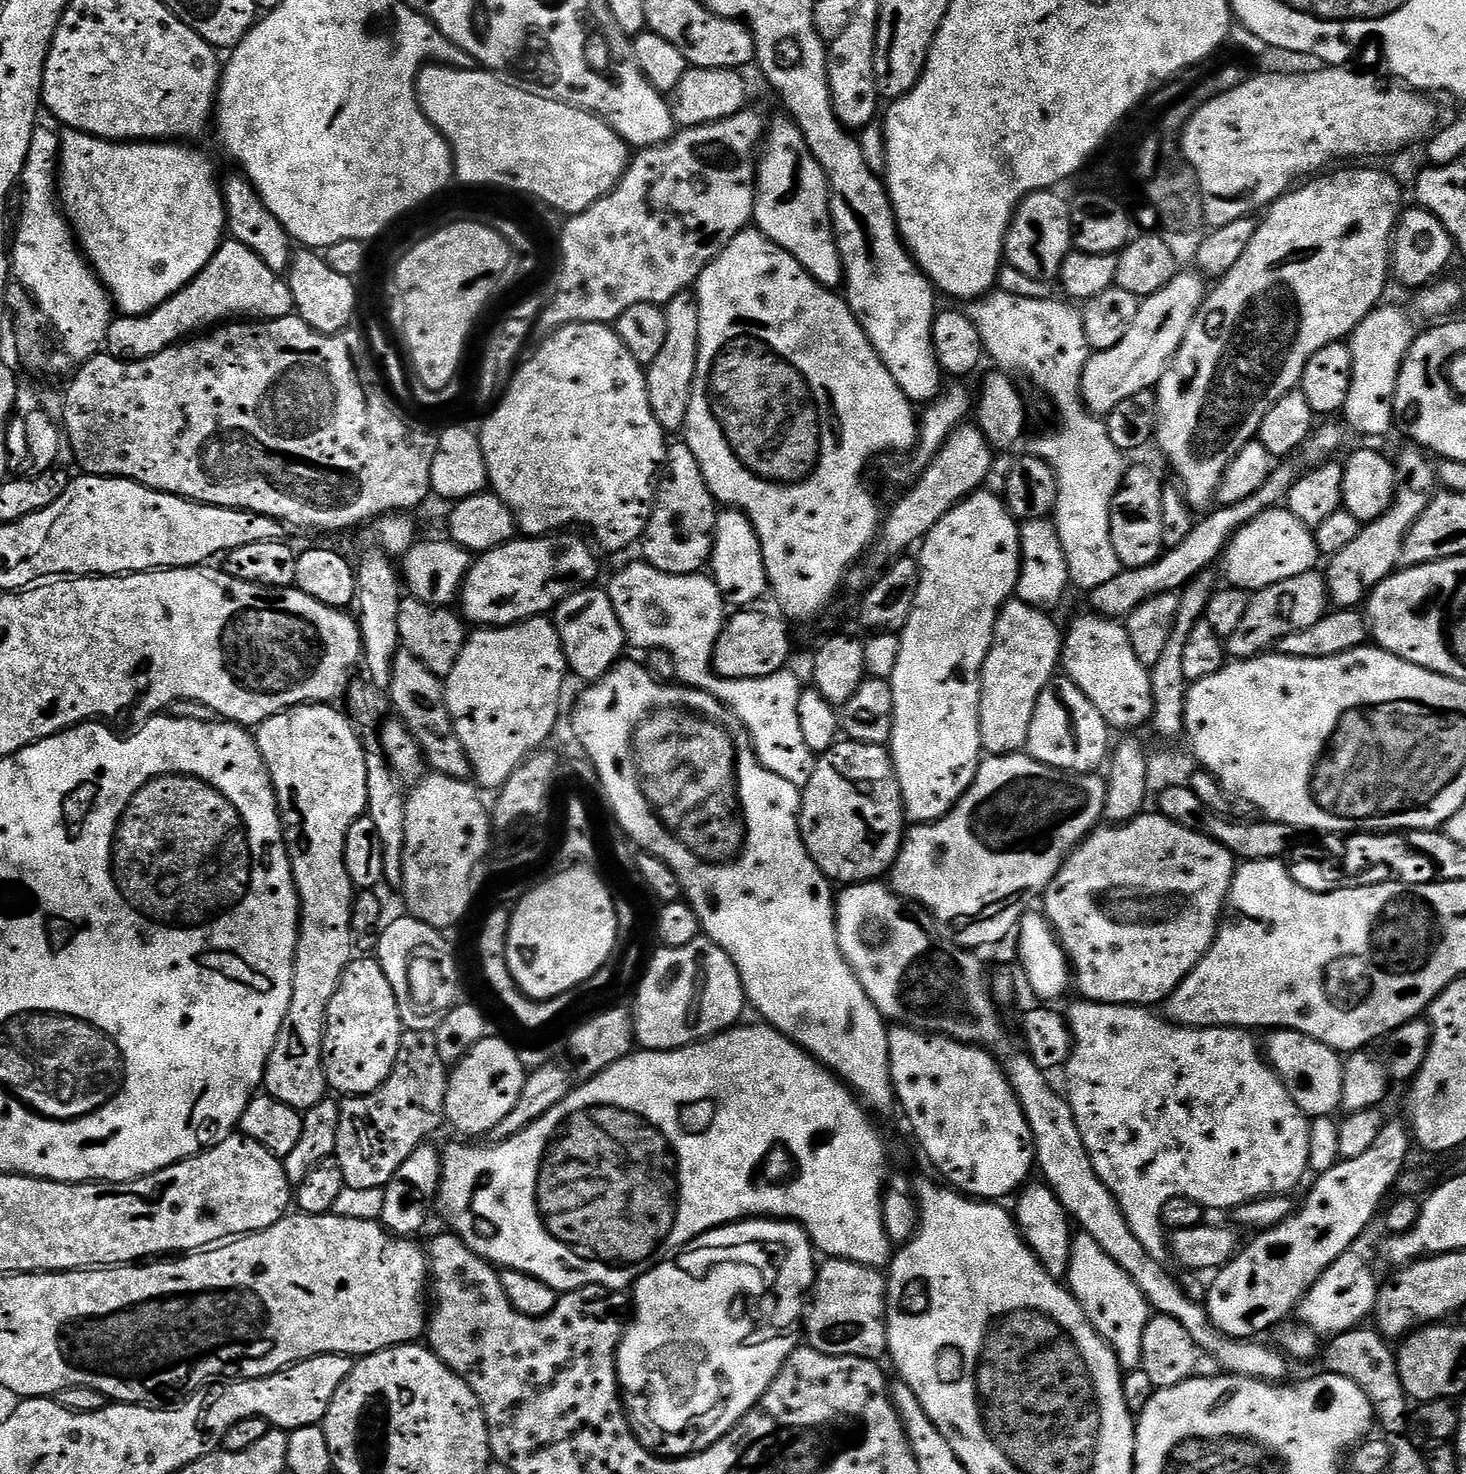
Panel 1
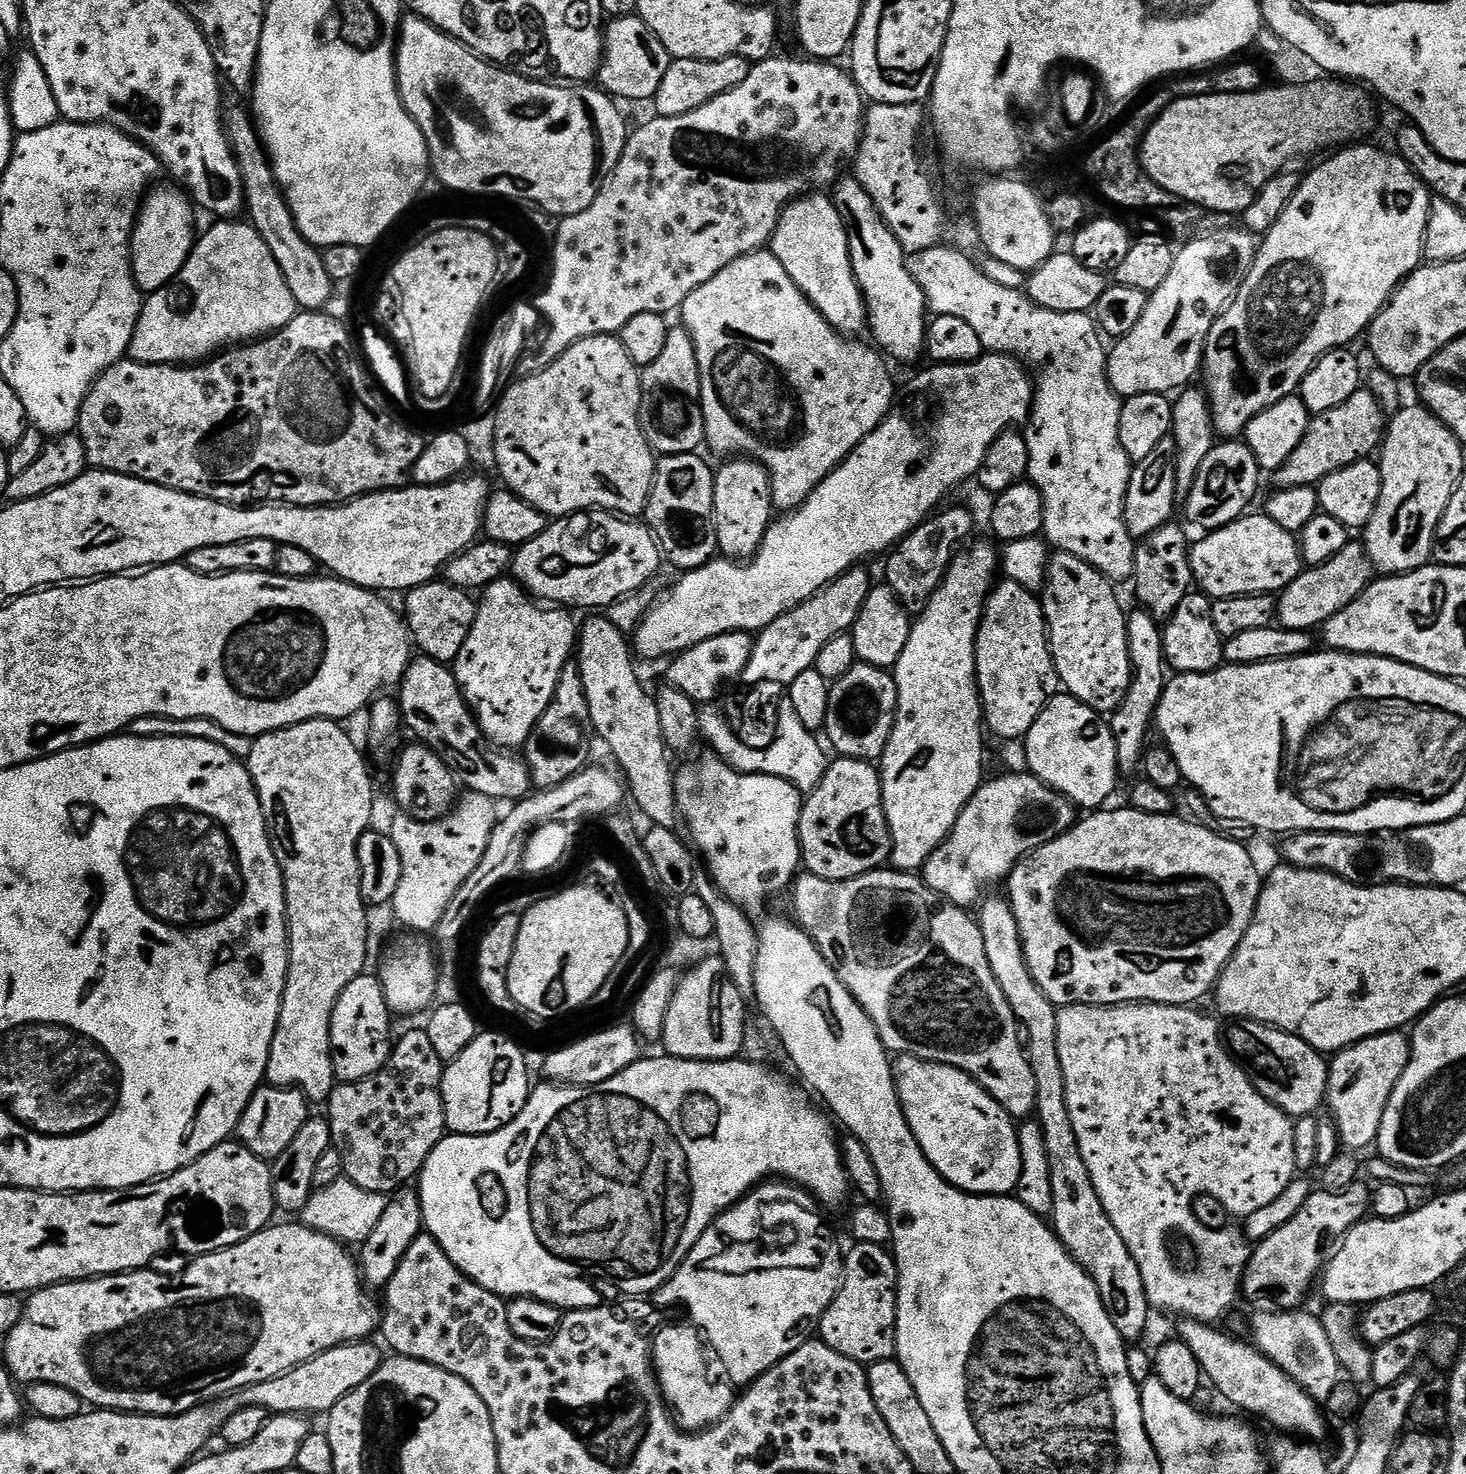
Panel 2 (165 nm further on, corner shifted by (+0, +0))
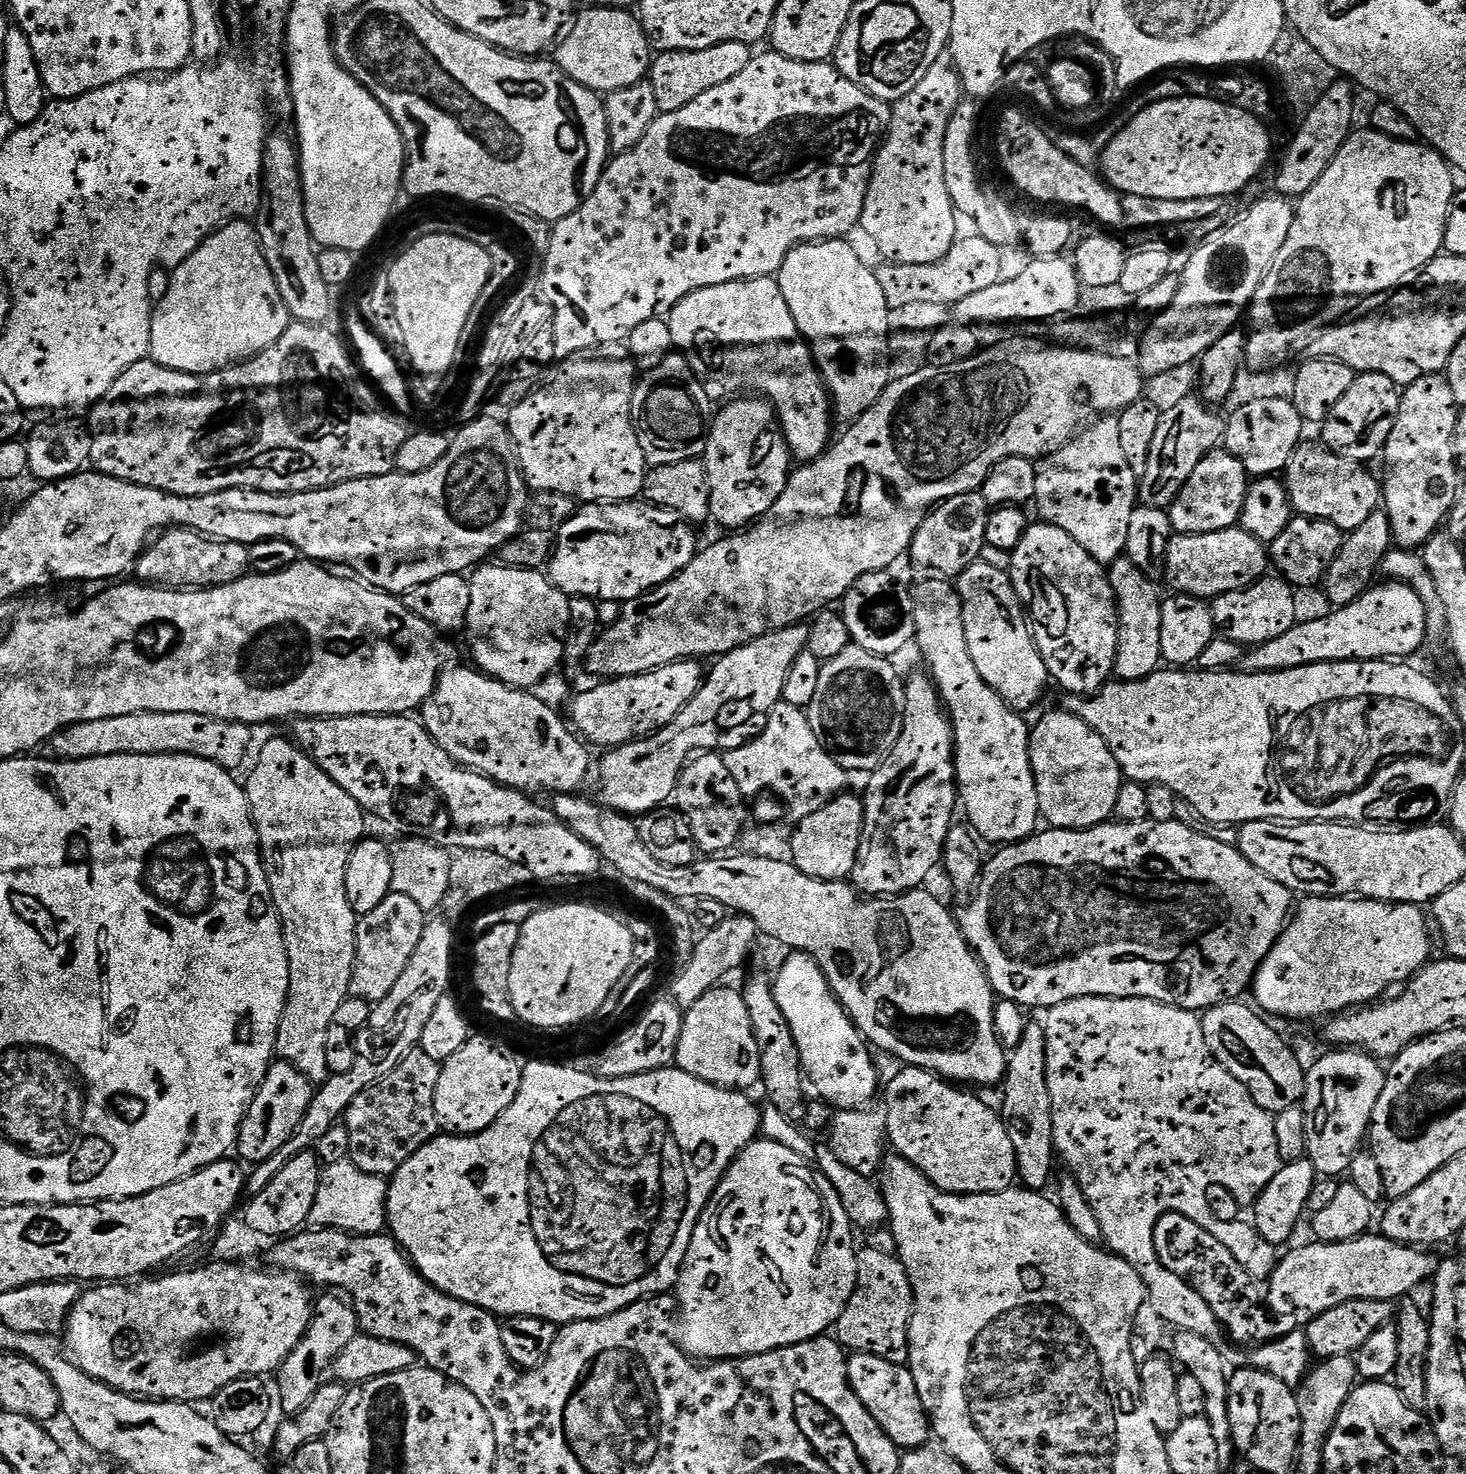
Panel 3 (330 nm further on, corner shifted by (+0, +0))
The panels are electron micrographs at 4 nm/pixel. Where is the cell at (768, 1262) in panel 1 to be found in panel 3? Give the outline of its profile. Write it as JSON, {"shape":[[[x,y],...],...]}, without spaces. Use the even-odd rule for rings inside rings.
{"shape":[[[763,1138],[753,1140],[728,1167],[728,1173],[720,1179],[716,1192],[704,1207],[704,1212],[700,1215],[692,1235],[684,1264],[680,1268],[680,1279],[674,1292],[678,1297],[679,1315],[681,1317],[684,1315],[684,1340],[682,1336],[684,1351],[693,1358],[705,1356],[705,1361],[708,1362],[734,1360],[741,1356],[757,1356],[763,1352],[773,1352],[791,1344],[801,1344],[813,1340],[816,1336],[825,1335],[835,1325],[842,1310],[846,1310],[856,1289],[858,1244],[852,1241],[852,1235],[854,1229],[846,1210],[842,1210],[842,1198],[838,1198],[836,1192],[830,1191],[828,1179],[819,1171],[811,1172],[808,1169],[806,1157],[799,1156],[794,1149],[787,1148],[776,1140],[763,1140]]]}

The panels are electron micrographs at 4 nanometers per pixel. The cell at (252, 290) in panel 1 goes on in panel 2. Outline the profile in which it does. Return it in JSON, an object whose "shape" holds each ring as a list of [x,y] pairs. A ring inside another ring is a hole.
{"shape":[[[228,218],[223,222],[216,222],[216,225],[205,234],[204,237],[197,239],[192,246],[192,253],[186,258],[186,262],[182,266],[182,270],[178,273],[165,288],[159,288],[151,293],[140,305],[140,317],[138,318],[138,326],[134,326],[134,334],[132,341],[128,347],[128,356],[133,360],[137,360],[139,364],[170,364],[173,366],[192,366],[197,362],[207,361],[209,358],[217,355],[221,350],[227,350],[233,346],[243,345],[245,342],[255,342],[273,332],[284,328],[298,315],[298,305],[294,294],[290,294],[290,286],[286,286],[286,278],[282,274],[282,270],[278,266],[278,262],[274,262],[274,254],[270,254],[270,246],[266,246],[266,242],[262,242],[262,238],[258,234],[258,230],[253,228],[251,223],[236,224],[235,219]]]}

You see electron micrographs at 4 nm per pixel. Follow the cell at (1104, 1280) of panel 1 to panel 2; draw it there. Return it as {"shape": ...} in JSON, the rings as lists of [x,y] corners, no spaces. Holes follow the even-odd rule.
{"shape":[[[985,895],[979,901],[980,916],[978,923],[982,942],[986,946],[986,962],[990,962],[990,970],[994,970],[994,978],[1016,1016],[1016,1023],[1026,1026],[1030,1033],[1030,1042],[1026,1046],[1026,1055],[1030,1062],[1030,1070],[1034,1070],[1034,1090],[1036,1091],[1035,1123],[1040,1125],[1046,1138],[1046,1159],[1050,1161],[1050,1186],[1054,1189],[1054,1206],[1050,1217],[1051,1227],[1056,1236],[1064,1243],[1064,1249],[1076,1259],[1094,1278],[1104,1302],[1104,1308],[1110,1314],[1114,1326],[1125,1342],[1136,1342],[1148,1328],[1148,1312],[1150,1305],[1146,1298],[1146,1290],[1142,1286],[1142,1274],[1138,1274],[1138,1266],[1118,1230],[1114,1230],[1114,1222],[1106,1214],[1102,1206],[1102,1198],[1098,1198],[1098,1190],[1094,1190],[1094,1182],[1090,1182],[1090,1170],[1086,1170],[1086,1162],[1082,1162],[1082,1150],[1078,1150],[1078,1134],[1074,1134],[1074,1122],[1070,1122],[1070,1110],[1066,1106],[1066,1080],[1062,1078],[1062,1060],[1058,1058],[1058,1008],[1042,994],[1042,990],[1034,982],[1024,957],[1022,938],[1018,930],[1018,922],[1012,913],[1012,906],[1003,895]]]}

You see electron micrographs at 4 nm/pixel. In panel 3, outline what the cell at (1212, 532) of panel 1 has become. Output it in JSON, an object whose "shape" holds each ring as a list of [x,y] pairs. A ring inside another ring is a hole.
{"shape":[[[1359,373],[1350,390],[1346,390],[1338,406],[1330,410],[1327,420],[1322,425],[1323,447],[1347,460],[1369,462],[1368,460],[1374,459],[1375,456],[1377,459],[1388,445],[1390,430],[1394,430],[1394,422],[1400,413],[1401,395],[1401,385],[1386,378],[1386,374]]]}

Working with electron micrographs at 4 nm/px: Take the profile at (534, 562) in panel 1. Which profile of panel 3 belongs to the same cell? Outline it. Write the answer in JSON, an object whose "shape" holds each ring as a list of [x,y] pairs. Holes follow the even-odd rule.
{"shape":[[[601,502],[577,507],[576,513],[560,527],[554,536],[552,558],[546,565],[546,575],[553,586],[569,598],[585,596],[594,601],[636,600],[646,592],[665,584],[682,571],[696,557],[697,529],[683,520],[677,512],[659,508],[647,502]]]}

